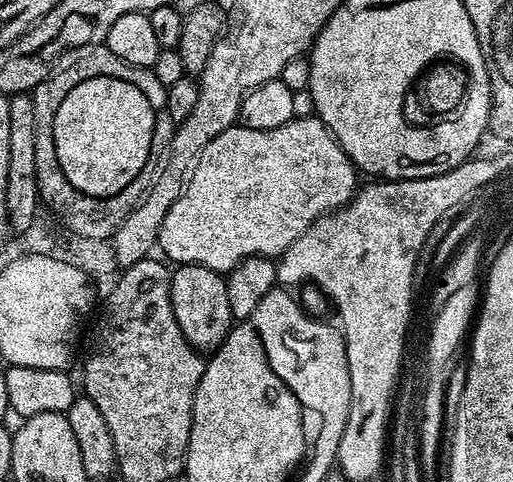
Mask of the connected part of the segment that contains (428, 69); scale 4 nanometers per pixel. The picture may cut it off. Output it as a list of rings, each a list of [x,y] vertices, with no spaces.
[[[439,53],[422,63],[418,72],[408,80],[404,88],[401,116],[415,127],[433,129],[463,115],[467,100],[471,97],[471,64],[452,53]]]

